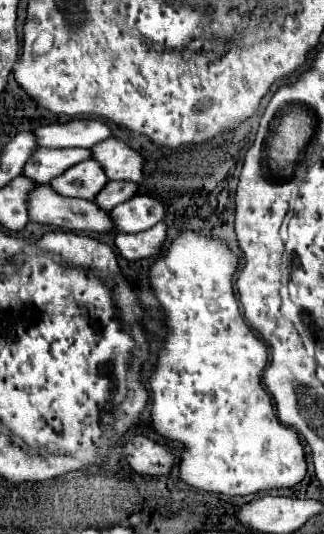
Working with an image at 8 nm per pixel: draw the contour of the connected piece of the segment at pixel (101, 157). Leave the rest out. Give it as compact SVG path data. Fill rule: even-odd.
M110 137L92 147L94 159L104 167L110 181L136 181L144 179L144 157L134 151L126 141Z

